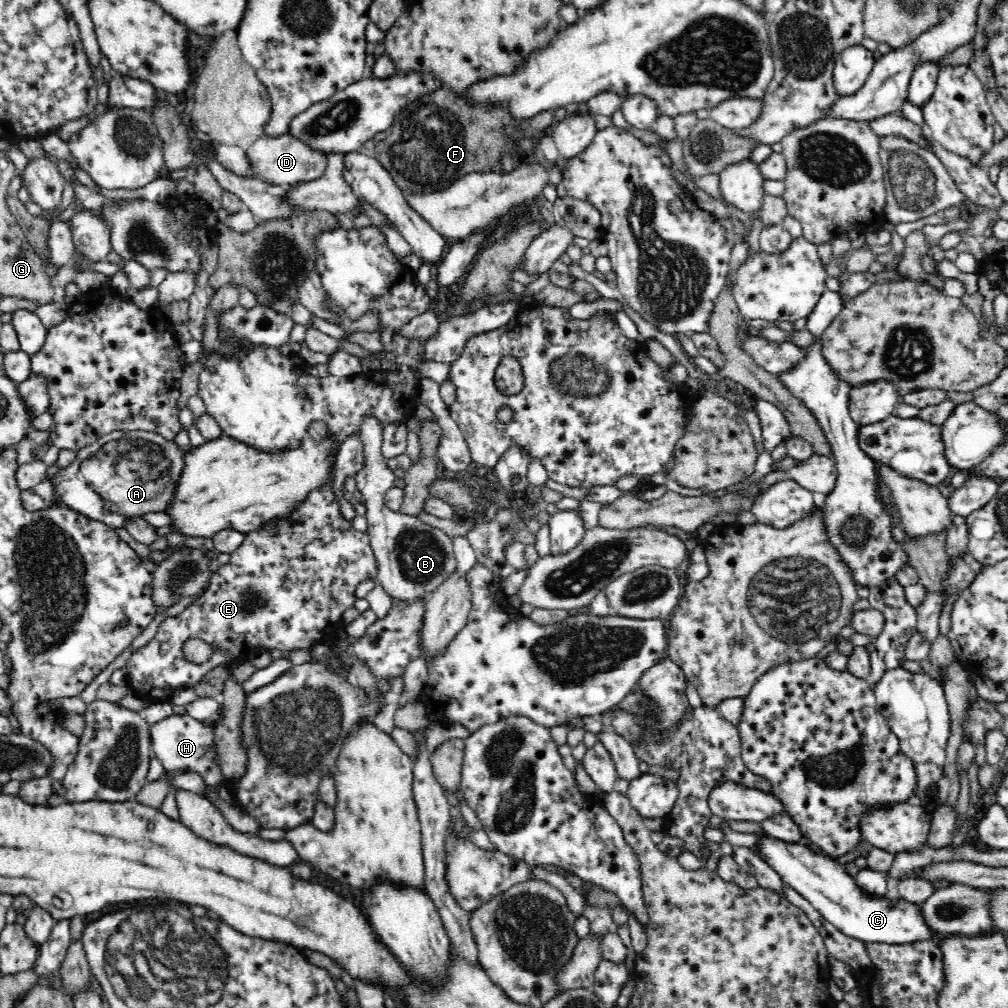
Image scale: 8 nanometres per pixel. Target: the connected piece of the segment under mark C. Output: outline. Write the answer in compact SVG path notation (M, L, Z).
M766 836L758 840L757 848L789 886L806 898L826 920L831 921L838 930L848 936L865 944L905 944L930 938L939 942L942 939L942 936L928 931L928 927L922 923L912 903L904 899L899 901L868 899L866 895L862 896L854 877L843 869L843 865L835 858L823 857L812 851L805 843L788 844Z

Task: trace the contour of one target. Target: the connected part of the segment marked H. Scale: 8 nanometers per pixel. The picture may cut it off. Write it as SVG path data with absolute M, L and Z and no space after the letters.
M171 715L151 726L154 739L154 752L166 771L194 773L209 786L217 786L226 781L220 768L221 754L218 749L218 737L214 725L207 725L199 720L183 715Z

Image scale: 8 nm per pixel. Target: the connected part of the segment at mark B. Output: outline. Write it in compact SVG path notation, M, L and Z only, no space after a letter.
M373 410L362 414L358 435L363 443L364 465L355 476L357 490L362 493L365 517L368 520L370 543L378 559L379 583L391 597L425 598L452 570L456 569L456 559L452 550L453 538L447 536L442 530L424 524L416 516L396 513L384 502L386 492L394 487L396 474L388 466L383 455L383 428L385 424L377 417Z

